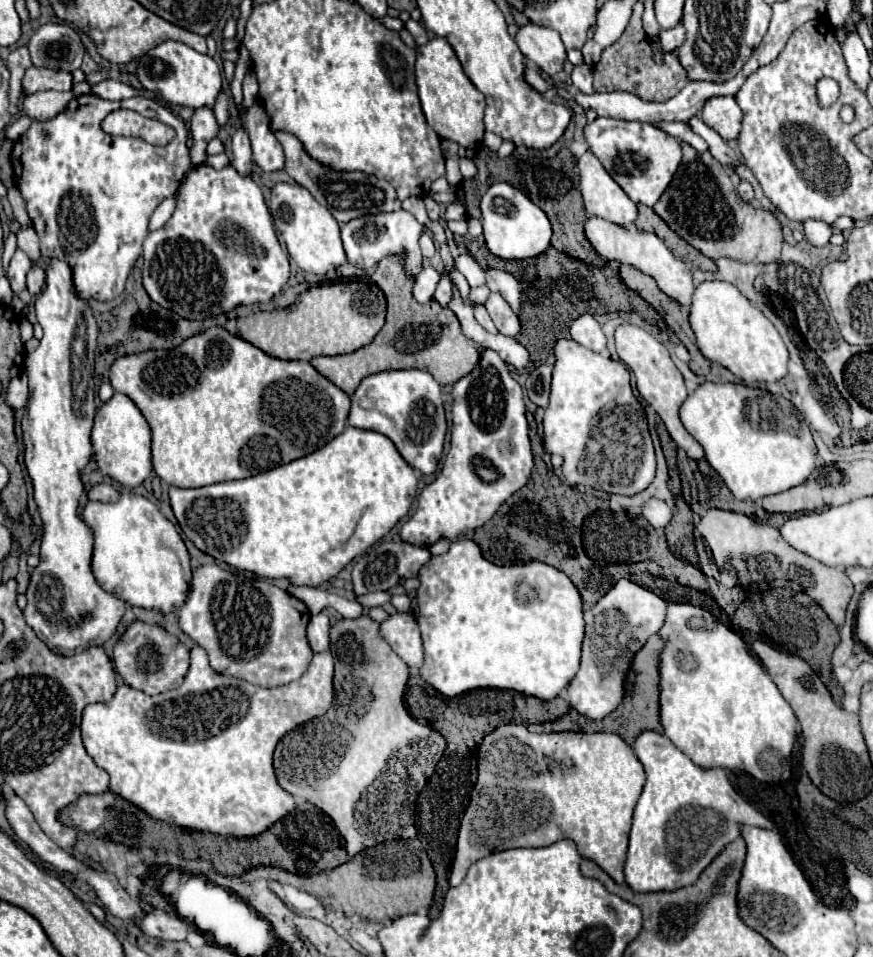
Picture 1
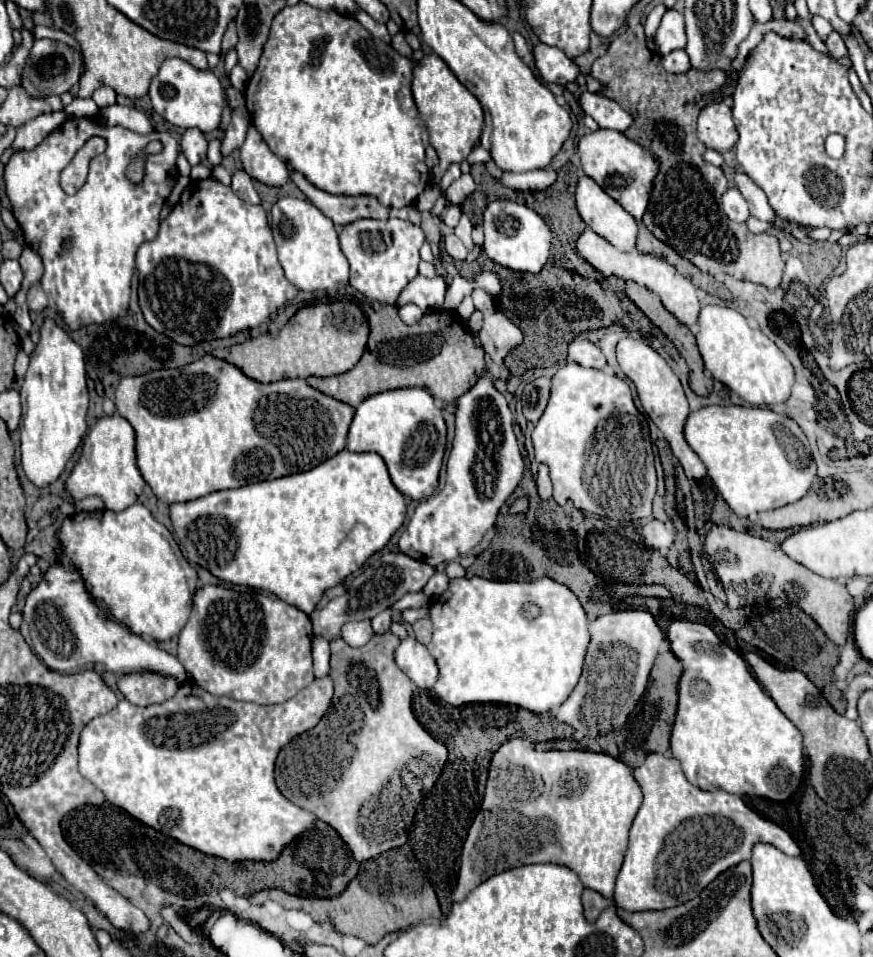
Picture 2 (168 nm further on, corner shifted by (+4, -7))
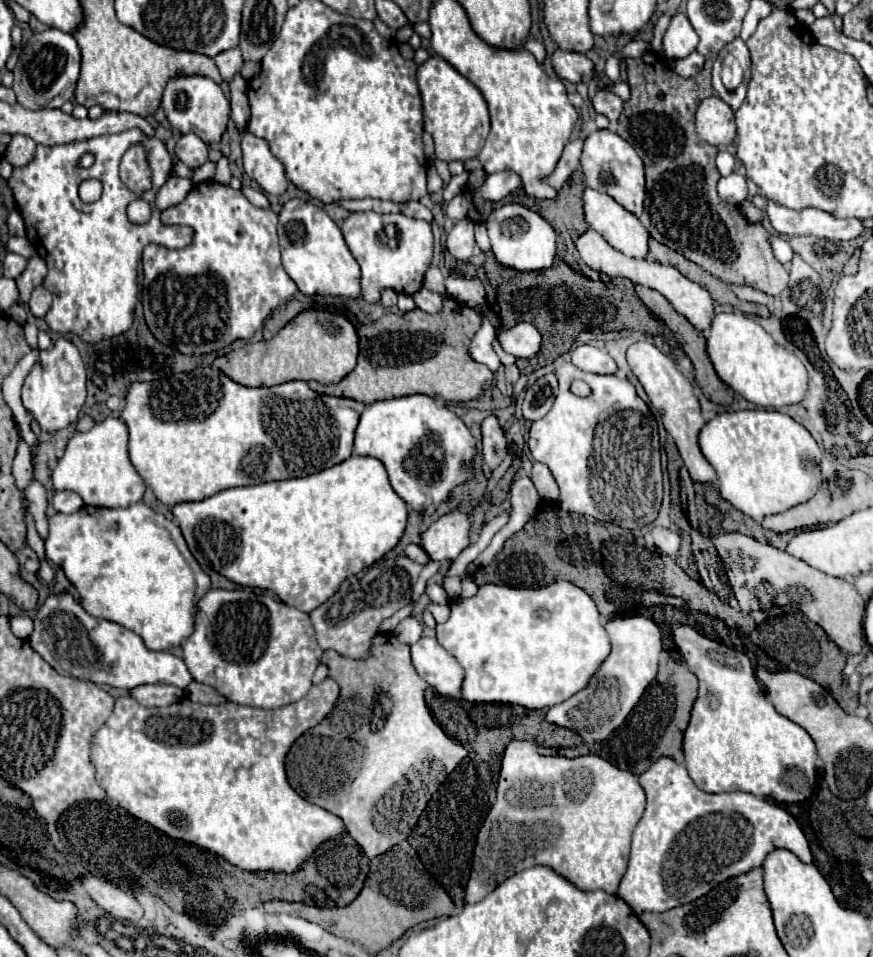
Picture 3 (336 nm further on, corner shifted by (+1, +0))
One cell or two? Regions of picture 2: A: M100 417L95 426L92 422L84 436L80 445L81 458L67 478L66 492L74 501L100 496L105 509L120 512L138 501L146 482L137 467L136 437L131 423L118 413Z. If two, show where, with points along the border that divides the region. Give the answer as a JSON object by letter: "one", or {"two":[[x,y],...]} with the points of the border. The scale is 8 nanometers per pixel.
{"A":"one"}

